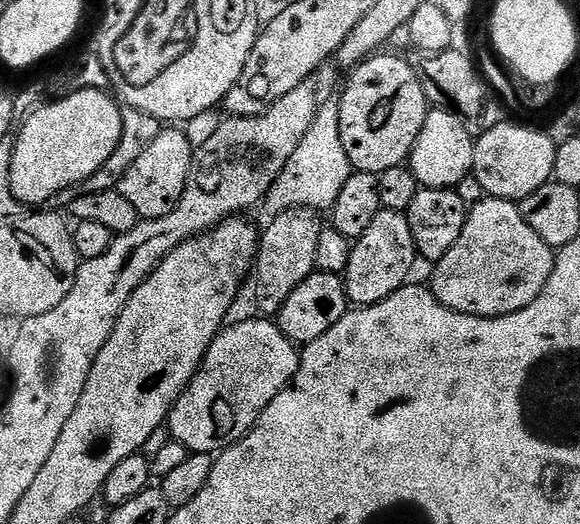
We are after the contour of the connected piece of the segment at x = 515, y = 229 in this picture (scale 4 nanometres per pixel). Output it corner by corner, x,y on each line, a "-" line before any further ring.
486,198
469,207
468,221
462,226
462,234
458,234
458,242
450,246
442,259
435,261
430,287
438,302
455,312
471,316
505,316
530,306
530,302
542,294
542,286
546,286
555,265
556,252
526,226
526,218
522,218
513,201

